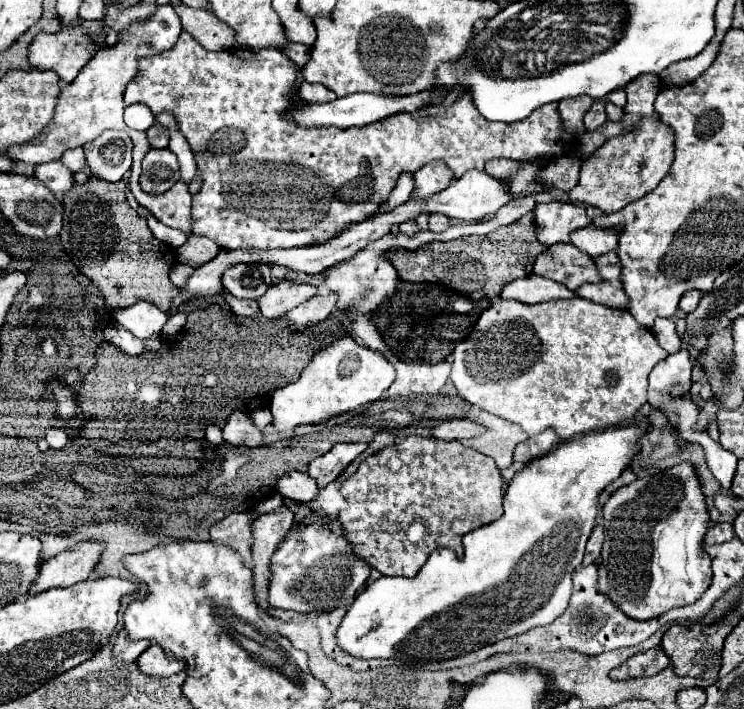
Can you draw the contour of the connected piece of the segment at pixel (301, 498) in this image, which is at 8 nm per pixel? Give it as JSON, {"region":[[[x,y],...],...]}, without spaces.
{"region":[[[289,472],[289,474],[279,478],[277,492],[283,498],[289,498],[289,500],[293,500],[297,504],[303,504],[303,502],[311,502],[319,494],[319,488],[317,488],[315,480],[309,474]]]}

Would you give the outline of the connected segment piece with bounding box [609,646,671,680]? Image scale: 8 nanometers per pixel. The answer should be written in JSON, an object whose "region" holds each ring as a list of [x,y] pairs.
{"region":[[[655,646],[655,648],[647,650],[647,652],[631,656],[627,662],[613,668],[609,676],[613,680],[627,680],[627,678],[637,678],[637,676],[653,676],[653,674],[661,672],[663,668],[667,668],[669,664],[671,662],[667,658],[667,654],[663,652],[663,648]]]}

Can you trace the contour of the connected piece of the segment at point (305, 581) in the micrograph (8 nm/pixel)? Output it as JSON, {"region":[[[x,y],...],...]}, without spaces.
{"region":[[[317,518],[301,530],[293,530],[279,542],[269,566],[269,606],[295,610],[299,614],[335,610],[345,596],[355,596],[369,578],[371,566],[355,558],[353,546],[345,536],[327,530],[329,518]]]}

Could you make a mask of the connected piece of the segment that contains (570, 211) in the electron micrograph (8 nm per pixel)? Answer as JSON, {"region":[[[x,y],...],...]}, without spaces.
{"region":[[[573,202],[537,204],[533,214],[535,214],[537,240],[543,246],[569,242],[569,236],[573,230],[589,226],[585,206],[573,204]]]}

